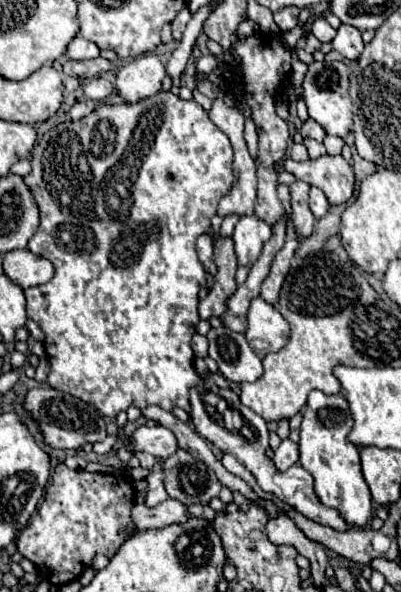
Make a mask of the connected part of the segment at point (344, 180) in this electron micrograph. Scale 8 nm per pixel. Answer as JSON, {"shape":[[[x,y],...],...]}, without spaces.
{"shape":[[[325,154],[317,160],[307,160],[307,162],[293,162],[291,158],[287,158],[283,162],[283,170],[323,190],[331,206],[347,204],[353,198],[355,176],[353,176],[351,164],[343,160],[343,156]]]}

